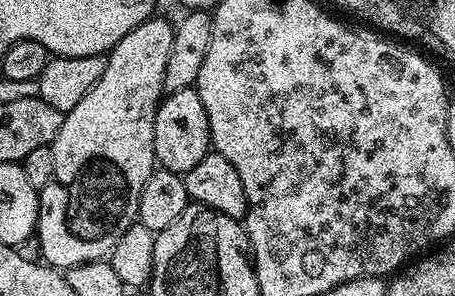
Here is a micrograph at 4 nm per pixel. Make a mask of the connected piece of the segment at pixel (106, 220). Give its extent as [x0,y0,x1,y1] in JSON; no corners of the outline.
[36,16,175,272]

